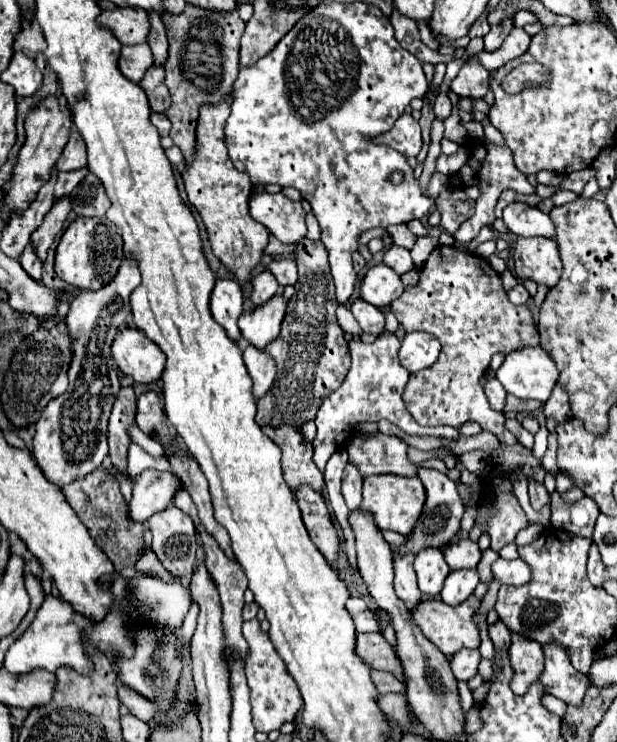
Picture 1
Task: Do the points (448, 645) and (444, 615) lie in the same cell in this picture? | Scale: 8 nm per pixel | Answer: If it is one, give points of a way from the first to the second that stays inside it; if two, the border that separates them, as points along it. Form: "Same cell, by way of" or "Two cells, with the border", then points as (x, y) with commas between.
Same cell, by way of (446, 630)

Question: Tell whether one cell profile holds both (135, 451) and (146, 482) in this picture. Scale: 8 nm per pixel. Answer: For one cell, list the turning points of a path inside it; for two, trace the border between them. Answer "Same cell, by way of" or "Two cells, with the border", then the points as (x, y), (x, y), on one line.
Two cells, with the border (134, 480), (139, 475), (141, 475), (141, 473), (144, 473), (148, 470), (173, 473)

